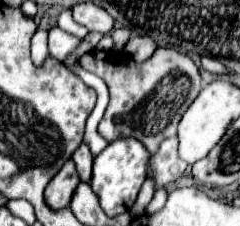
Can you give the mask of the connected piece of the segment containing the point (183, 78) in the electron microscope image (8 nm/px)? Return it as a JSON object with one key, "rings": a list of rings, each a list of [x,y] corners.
{"rings":[[[157,47],[151,59],[137,63],[129,53],[123,51],[89,51],[81,57],[79,65],[99,75],[109,87],[109,107],[99,123],[99,133],[107,141],[117,137],[139,139],[149,153],[157,153],[163,139],[177,135],[177,125],[201,91],[199,67],[183,53],[171,47]]]}

